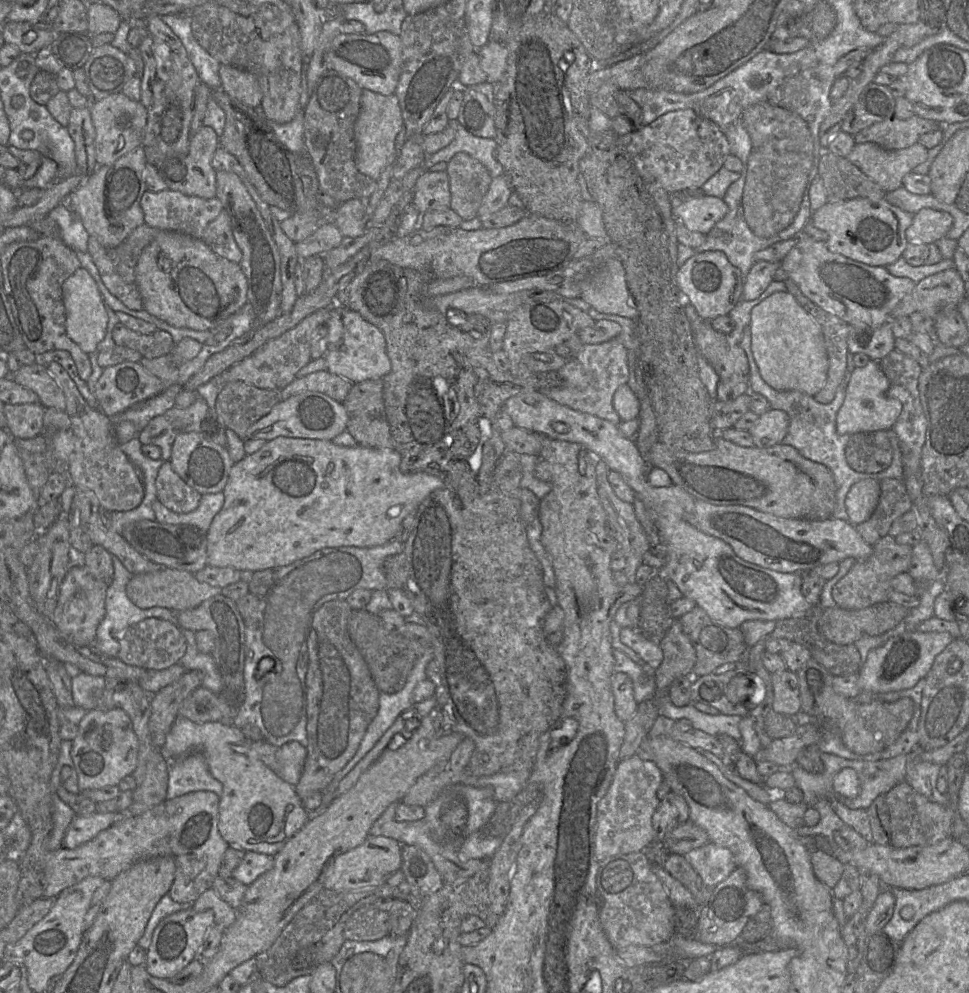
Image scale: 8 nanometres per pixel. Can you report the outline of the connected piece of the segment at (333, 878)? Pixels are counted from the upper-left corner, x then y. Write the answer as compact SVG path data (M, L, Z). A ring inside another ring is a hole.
M368 836L357 847L339 855L328 871L325 889L355 891L383 886L401 868L401 844L385 836Z

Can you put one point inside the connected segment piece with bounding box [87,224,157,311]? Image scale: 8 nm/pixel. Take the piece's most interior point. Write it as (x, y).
(116, 266)

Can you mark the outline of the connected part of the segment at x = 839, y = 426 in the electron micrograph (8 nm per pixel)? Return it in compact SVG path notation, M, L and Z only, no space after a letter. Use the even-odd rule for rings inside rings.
M870 360L864 367L855 367L852 371L844 402L836 416L836 431L840 435L887 431L893 427L901 411L902 404L892 396L889 381L879 362Z

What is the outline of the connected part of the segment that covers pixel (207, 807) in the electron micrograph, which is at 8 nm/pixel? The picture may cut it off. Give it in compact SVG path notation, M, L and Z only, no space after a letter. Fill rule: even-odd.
M197 791L173 799L166 799L141 815L125 815L123 819L99 833L93 840L75 849L61 848L50 852L45 868L43 897L56 898L65 889L89 876L112 881L136 862L169 856L175 862L176 871L168 895L178 903L194 903L202 893L212 888L214 880L219 876L219 868L224 854L230 847L219 832L219 804L220 796L211 791Z

